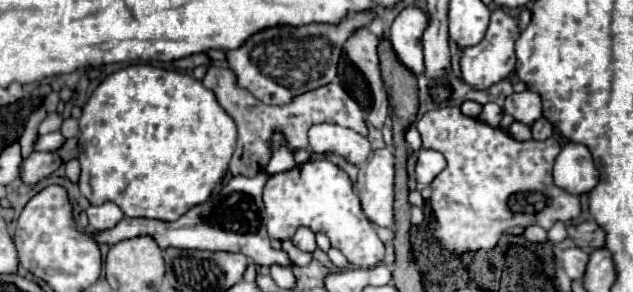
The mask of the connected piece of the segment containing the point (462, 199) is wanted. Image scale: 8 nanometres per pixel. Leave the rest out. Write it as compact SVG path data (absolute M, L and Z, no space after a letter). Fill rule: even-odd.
M435 108L425 112L415 122L419 134L421 134L421 148L437 150L445 156L447 166L443 172L437 174L437 178L431 182L433 196L431 196L431 208L437 220L435 238L441 242L443 250L461 254L461 252L475 252L475 250L491 250L499 242L499 236L505 234L513 226L531 226L537 224L545 230L549 230L555 222L569 222L581 214L581 202L577 196L561 190L559 186L551 184L553 176L553 162L557 154L561 152L561 146L555 138L547 140L515 140L509 132L501 128L493 128L485 124L479 118L463 116L459 108Z

